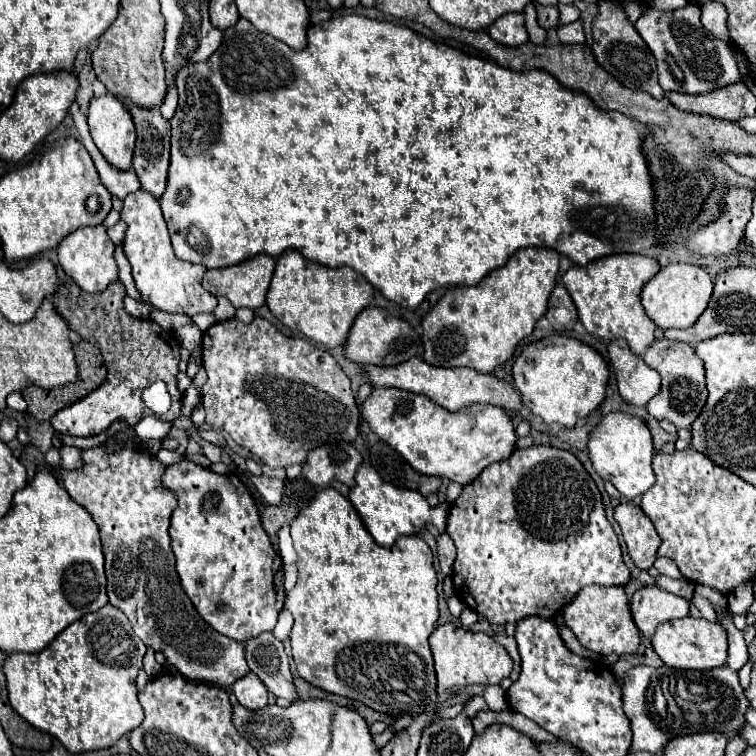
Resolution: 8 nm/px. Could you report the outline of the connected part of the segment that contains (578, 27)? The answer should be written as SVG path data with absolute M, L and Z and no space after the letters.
M574 21L570 25L564 25L558 29L558 37L560 43L584 43L584 29L582 29L582 21Z

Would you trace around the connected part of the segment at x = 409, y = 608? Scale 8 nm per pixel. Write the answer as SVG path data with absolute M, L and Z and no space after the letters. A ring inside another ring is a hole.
M326 487L324 491L320 491L312 499L312 503L308 507L304 507L298 517L292 521L290 525L290 533L292 533L292 541L294 541L294 549L298 553L298 583L292 591L286 593L286 609L292 613L294 617L294 627L290 633L290 643L292 643L292 655L296 661L296 669L298 675L312 683L314 687L320 687L328 693L334 695L342 695L348 699L356 699L362 701L366 707L392 715L392 717L402 717L412 715L416 717L420 711L424 711L428 705L432 705L436 701L436 673L434 673L434 659L432 659L432 651L428 645L428 637L436 627L438 621L438 593L436 593L436 571L432 565L432 551L430 547L416 535L416 537L400 537L400 541L394 543L394 547L380 547L370 533L366 531L362 519L358 517L356 509L352 507L352 503L342 497L334 487Z

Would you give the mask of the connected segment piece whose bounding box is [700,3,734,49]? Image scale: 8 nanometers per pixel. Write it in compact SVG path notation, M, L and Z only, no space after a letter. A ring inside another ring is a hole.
M704 3L702 5L702 15L700 15L702 25L706 29L710 29L714 35L718 35L722 41L726 41L734 49L734 45L732 45L732 41L728 37L728 29L726 29L726 17L728 17L728 13L726 13L724 5L720 5L720 3Z

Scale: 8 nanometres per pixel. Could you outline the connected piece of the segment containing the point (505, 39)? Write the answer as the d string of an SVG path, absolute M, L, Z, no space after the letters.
M506 13L498 17L490 27L488 33L494 41L510 47L518 47L528 41L528 31L524 25L524 13Z

